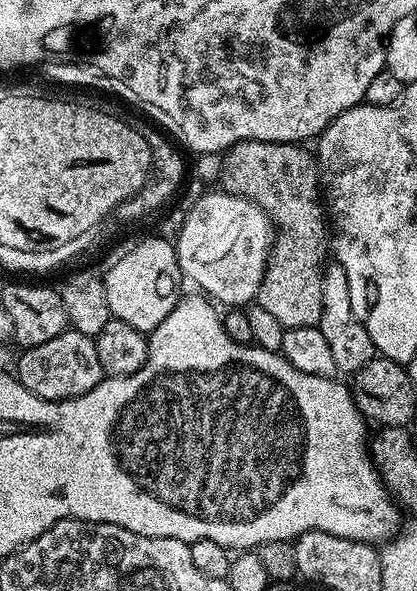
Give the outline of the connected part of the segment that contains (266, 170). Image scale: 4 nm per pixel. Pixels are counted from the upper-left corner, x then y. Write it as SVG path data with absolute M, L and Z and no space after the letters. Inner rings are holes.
M238 141L226 150L225 160L221 165L222 181L222 188L226 192L256 201L267 212L277 230L271 246L271 258L267 260L267 270L259 284L258 305L265 307L265 311L269 311L269 315L273 315L273 319L277 319L277 323L281 323L284 329L318 325L323 310L323 252L326 249L328 252L329 249L329 229L325 224L325 205L321 200L316 154L312 150L310 153L307 147L299 143L286 145L276 141Z

